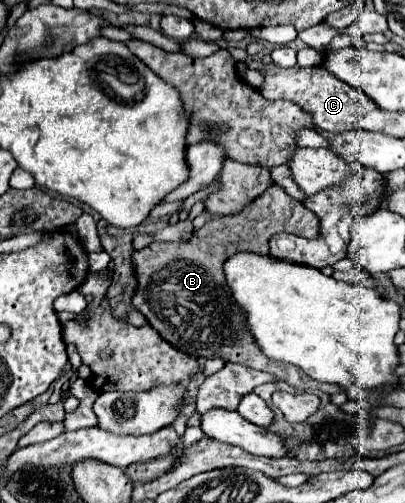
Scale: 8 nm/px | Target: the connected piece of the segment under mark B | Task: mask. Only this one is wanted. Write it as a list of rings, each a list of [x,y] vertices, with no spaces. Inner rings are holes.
[[[280,185],[264,191],[254,205],[232,217],[214,217],[202,229],[194,231],[188,243],[150,243],[142,251],[132,253],[132,269],[136,273],[136,291],[132,305],[146,317],[158,335],[182,353],[192,357],[220,357],[226,363],[240,363],[258,371],[272,373],[280,381],[296,389],[320,389],[328,395],[340,393],[338,385],[312,381],[304,371],[284,361],[268,359],[244,327],[244,311],[232,297],[226,283],[224,263],[240,251],[270,255],[268,241],[276,233],[294,233],[298,237],[316,239],[320,235],[318,217],[302,203],[294,201]]]

